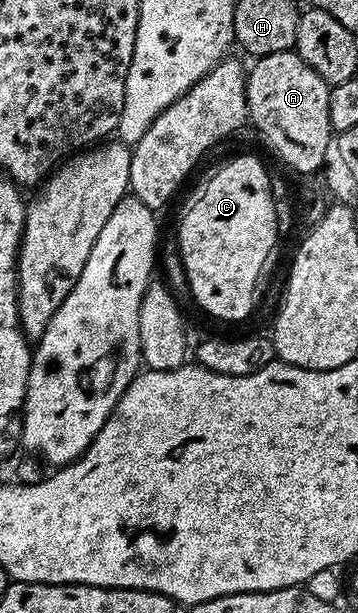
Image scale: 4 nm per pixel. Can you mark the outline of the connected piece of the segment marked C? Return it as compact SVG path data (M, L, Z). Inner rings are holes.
M242 154L239 158L234 158L231 162L226 162L210 178L210 183L202 190L202 195L191 204L186 210L186 215L182 218L182 223L178 226L178 251L177 257L182 263L184 282L190 285L190 294L198 301L198 306L206 314L211 314L214 318L219 318L222 322L242 322L254 310L254 289L258 286L258 277L262 274L262 269L266 266L266 261L270 258L270 253L274 250L274 245L280 241L278 225L276 224L276 208L272 200L272 188L270 187L271 171L266 171L266 166L258 158L253 158L250 154Z

